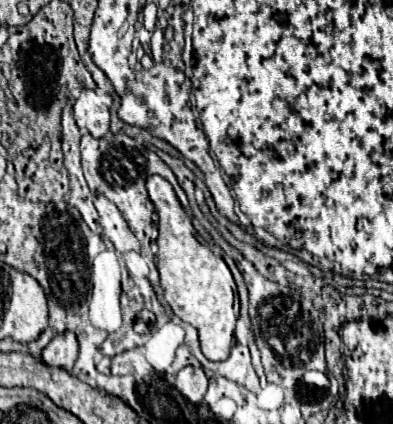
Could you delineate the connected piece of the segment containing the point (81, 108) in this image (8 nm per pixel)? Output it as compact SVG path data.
M82 90L74 102L74 120L78 128L88 130L94 138L104 138L110 130L112 96L102 90Z

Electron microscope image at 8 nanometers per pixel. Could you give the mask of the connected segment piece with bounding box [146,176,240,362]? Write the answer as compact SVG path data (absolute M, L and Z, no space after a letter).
M150 176L146 182L150 200L160 216L158 222L158 272L160 284L164 288L164 300L170 304L172 312L196 326L200 334L202 354L212 360L226 360L234 340L234 326L239 317L240 300L236 292L236 282L230 268L220 256L214 256L208 246L196 240L196 230L192 220L186 216L182 204L176 198L174 188L162 176Z

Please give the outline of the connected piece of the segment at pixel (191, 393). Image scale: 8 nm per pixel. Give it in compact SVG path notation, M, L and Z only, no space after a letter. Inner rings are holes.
M186 366L178 372L176 376L176 384L174 384L188 400L192 400L192 404L200 404L206 388L208 388L208 378L204 374L202 368L194 368L194 366Z

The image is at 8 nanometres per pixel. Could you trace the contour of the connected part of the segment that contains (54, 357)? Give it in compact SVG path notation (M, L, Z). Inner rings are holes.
M72 332L56 334L42 352L42 360L48 366L60 366L68 372L72 370L76 358L78 358L78 342Z

